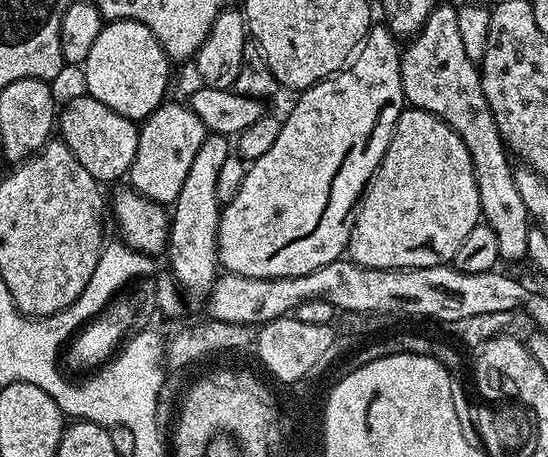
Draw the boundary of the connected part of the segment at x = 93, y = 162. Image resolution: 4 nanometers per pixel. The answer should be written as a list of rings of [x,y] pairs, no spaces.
[[[81,94],[74,97],[65,108],[63,105],[57,115],[57,123],[58,132],[64,144],[70,146],[78,162],[82,162],[82,166],[86,167],[95,180],[107,182],[107,180],[116,180],[119,176],[127,177],[131,173],[134,154],[138,154],[138,138],[140,137],[137,121],[110,110],[110,106],[98,102],[93,96]]]

